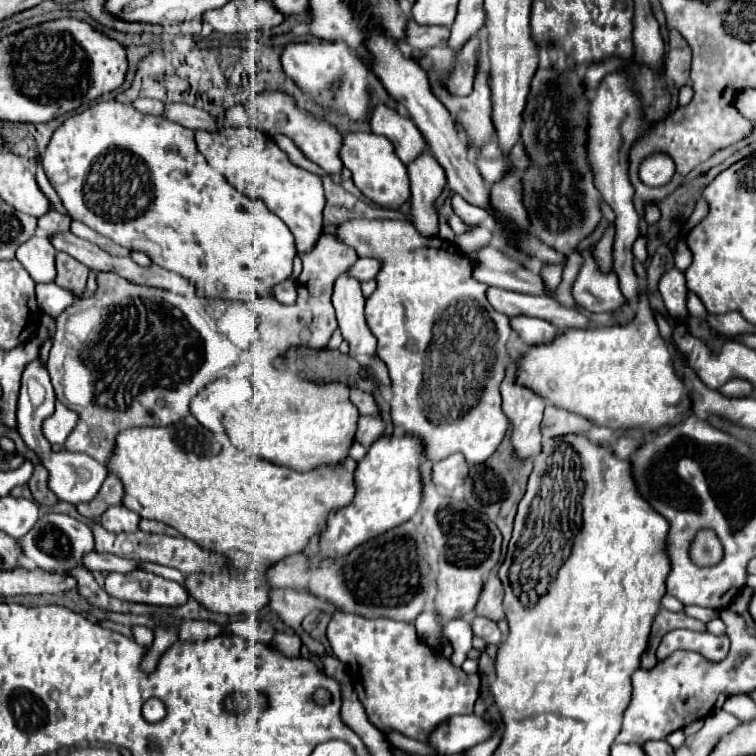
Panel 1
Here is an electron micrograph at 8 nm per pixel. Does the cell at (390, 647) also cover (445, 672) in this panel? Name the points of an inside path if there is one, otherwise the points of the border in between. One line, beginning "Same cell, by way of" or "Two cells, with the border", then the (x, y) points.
Same cell, by way of (400, 656), (420, 656)

